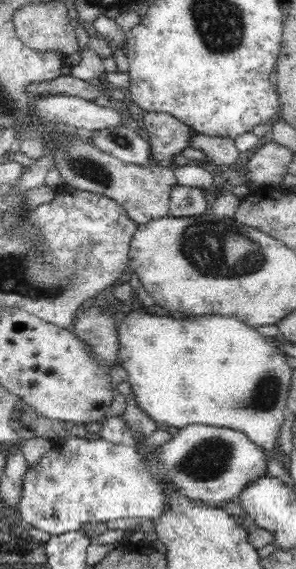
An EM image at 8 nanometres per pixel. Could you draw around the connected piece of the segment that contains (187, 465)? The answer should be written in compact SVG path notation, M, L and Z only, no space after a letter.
M187 425L169 443L154 448L144 459L138 455L133 444L115 445L101 438L90 441L86 438L70 437L66 443L52 446L35 465L30 465L26 470L18 510L26 523L49 533L50 537L82 529L92 539L108 530L106 522L125 517L142 517L149 524L164 513L167 496L163 495L159 482L172 482L176 489L192 501L220 505L224 501L234 500L242 489L264 476L267 473L266 463L268 455L241 430L211 425Z

